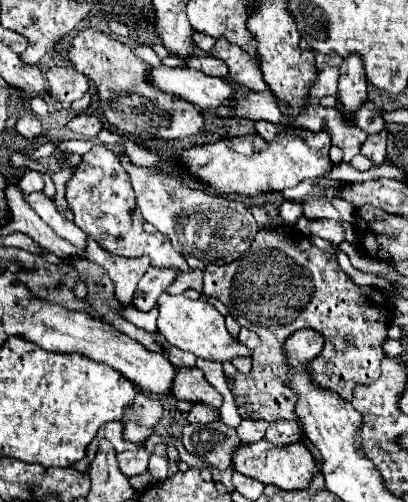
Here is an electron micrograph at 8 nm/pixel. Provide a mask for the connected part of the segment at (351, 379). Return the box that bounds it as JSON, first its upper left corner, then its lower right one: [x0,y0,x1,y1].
[203,226,389,422]

